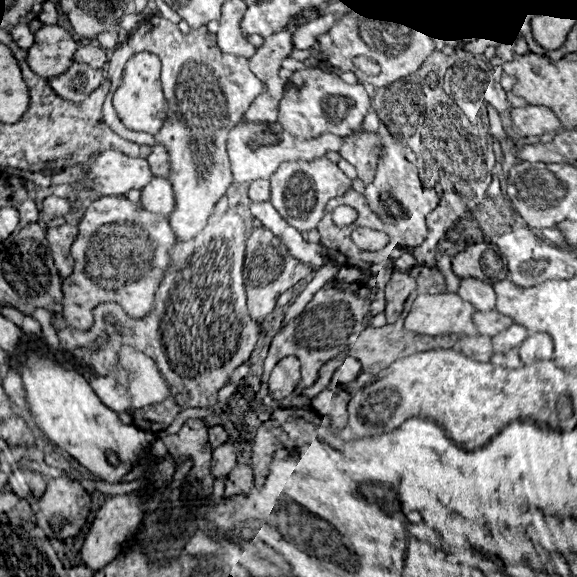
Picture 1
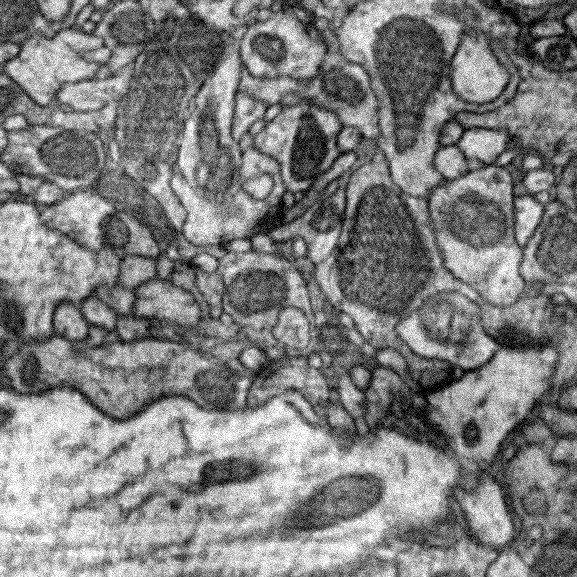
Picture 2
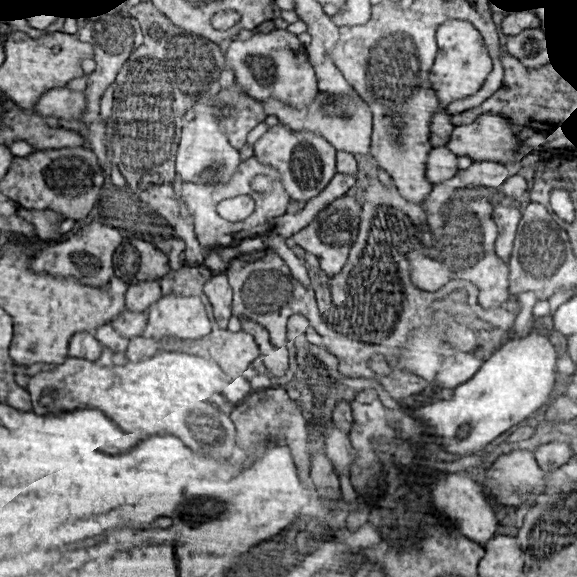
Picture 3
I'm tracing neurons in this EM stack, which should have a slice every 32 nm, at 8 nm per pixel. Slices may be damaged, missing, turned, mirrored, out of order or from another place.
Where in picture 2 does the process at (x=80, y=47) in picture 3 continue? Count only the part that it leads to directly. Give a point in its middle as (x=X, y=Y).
(x=45, y=65)

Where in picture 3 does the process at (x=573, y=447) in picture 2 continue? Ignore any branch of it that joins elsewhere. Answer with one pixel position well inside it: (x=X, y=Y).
(x=548, y=457)

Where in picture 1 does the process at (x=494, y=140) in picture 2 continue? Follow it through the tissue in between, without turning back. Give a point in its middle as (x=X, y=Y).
(x=110, y=175)

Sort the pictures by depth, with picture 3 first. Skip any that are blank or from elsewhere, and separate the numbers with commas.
3, 1, 2

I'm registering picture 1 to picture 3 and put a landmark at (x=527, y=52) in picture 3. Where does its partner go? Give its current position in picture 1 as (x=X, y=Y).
(x=82, y=87)

